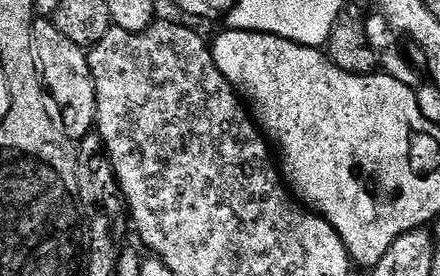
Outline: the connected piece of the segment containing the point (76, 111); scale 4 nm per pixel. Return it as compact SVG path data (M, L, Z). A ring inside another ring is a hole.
M38 18L34 22L34 55L38 58L38 71L42 73L42 83L45 84L50 96L62 115L64 134L75 142L95 131L96 125L96 86L90 73L90 57L87 49L76 46L72 38L60 34L56 30L53 19Z

